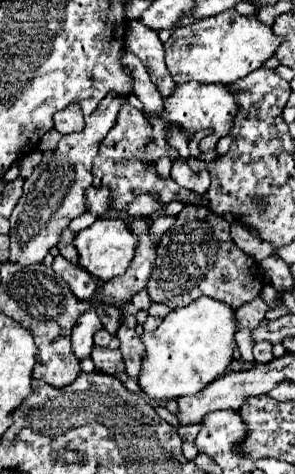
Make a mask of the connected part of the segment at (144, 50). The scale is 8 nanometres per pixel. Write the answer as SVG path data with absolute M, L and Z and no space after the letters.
M138 20L128 22L128 32L126 32L126 48L142 60L146 66L154 86L160 90L162 98L168 100L176 88L174 80L170 78L170 72L166 70L164 64L164 46L158 38L158 32L152 28L144 26Z

